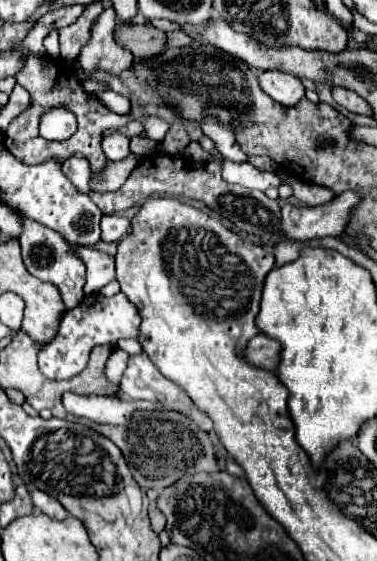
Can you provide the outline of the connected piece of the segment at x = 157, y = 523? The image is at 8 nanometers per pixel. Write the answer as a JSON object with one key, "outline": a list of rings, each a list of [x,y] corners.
{"outline":[[[150,504],[150,526],[152,526],[152,530],[156,534],[160,534],[164,530],[164,526],[166,526],[164,514],[160,514],[160,510],[154,504]]]}

